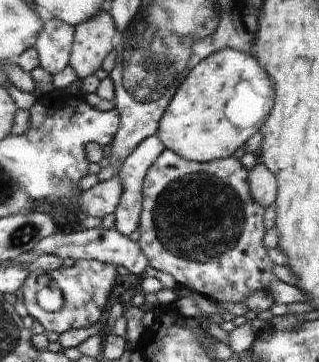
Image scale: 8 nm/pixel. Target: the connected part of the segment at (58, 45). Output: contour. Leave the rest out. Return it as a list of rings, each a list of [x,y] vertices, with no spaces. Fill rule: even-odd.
[[[49,17],[47,28],[43,30],[36,46],[44,69],[52,75],[65,72],[71,66],[75,41],[76,26]]]

